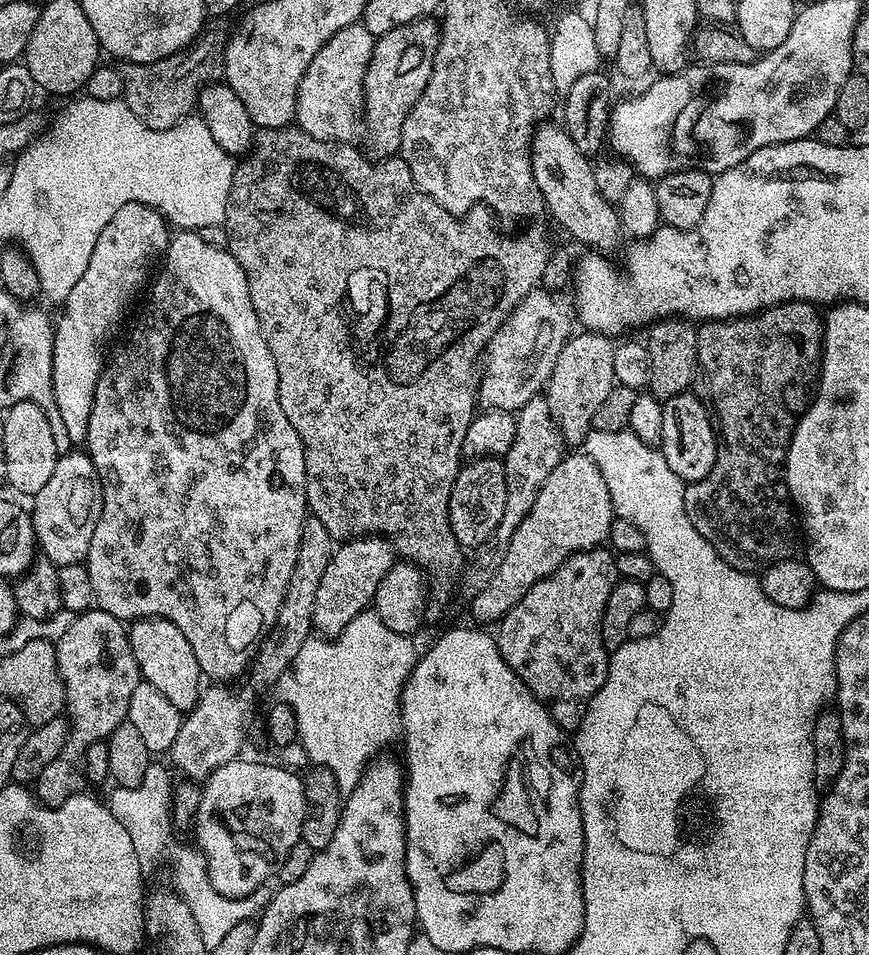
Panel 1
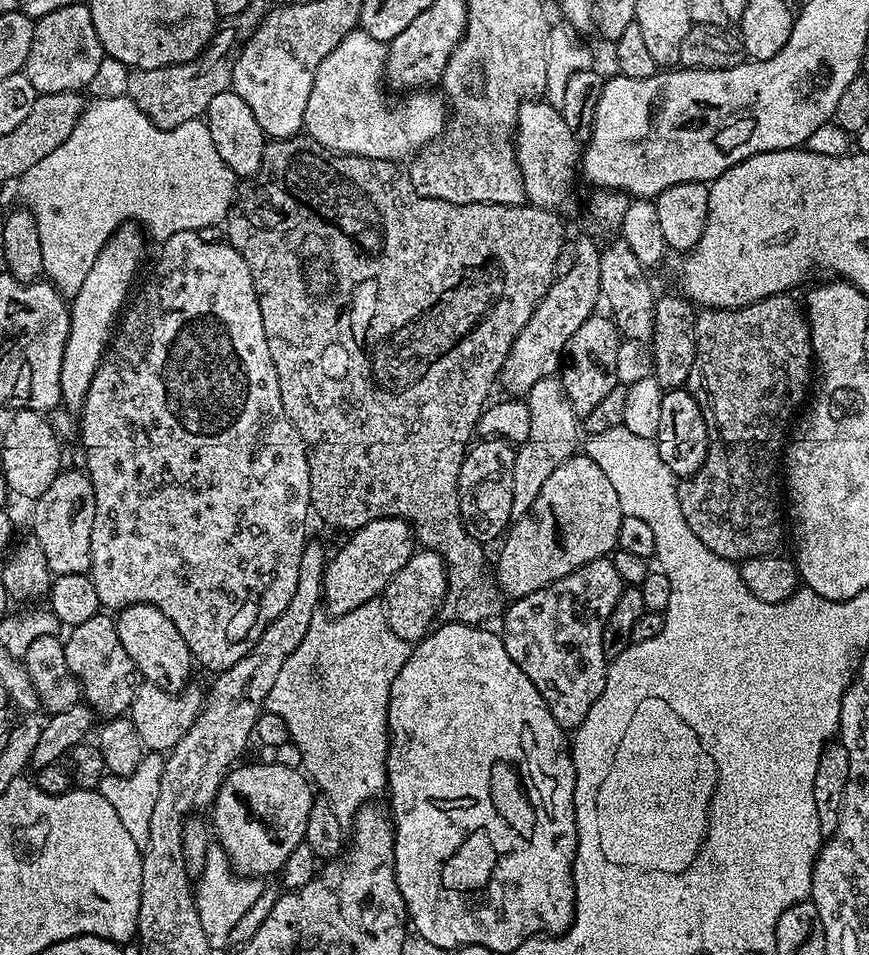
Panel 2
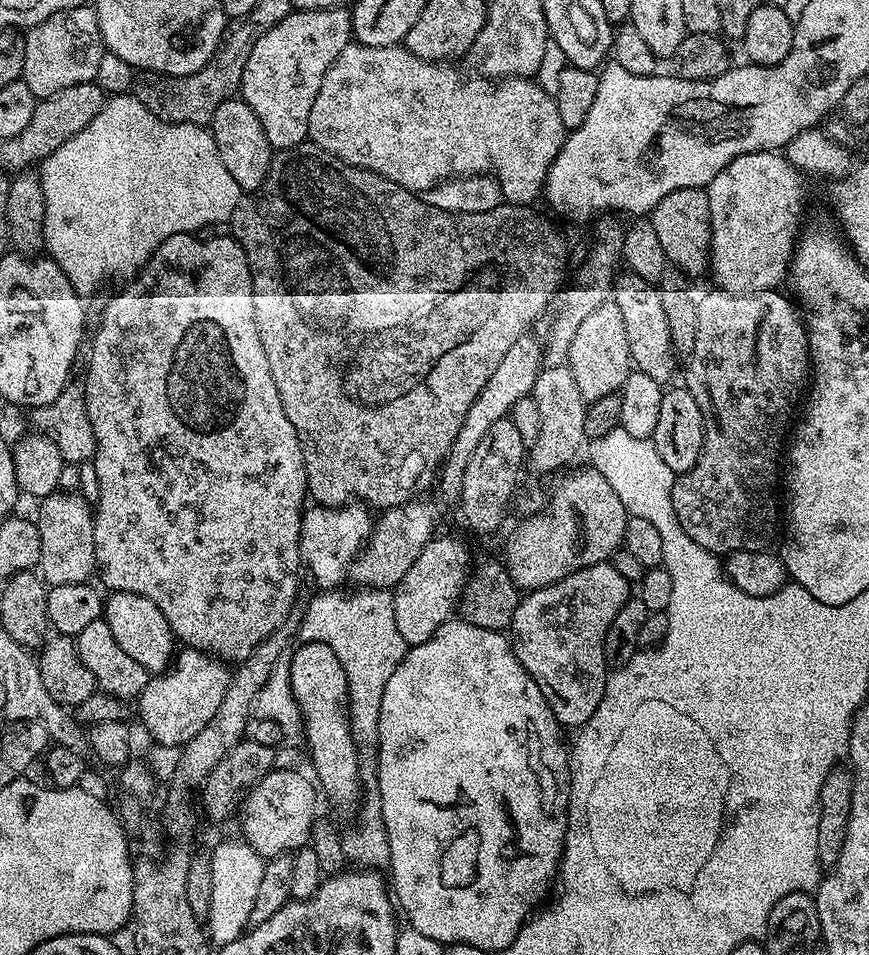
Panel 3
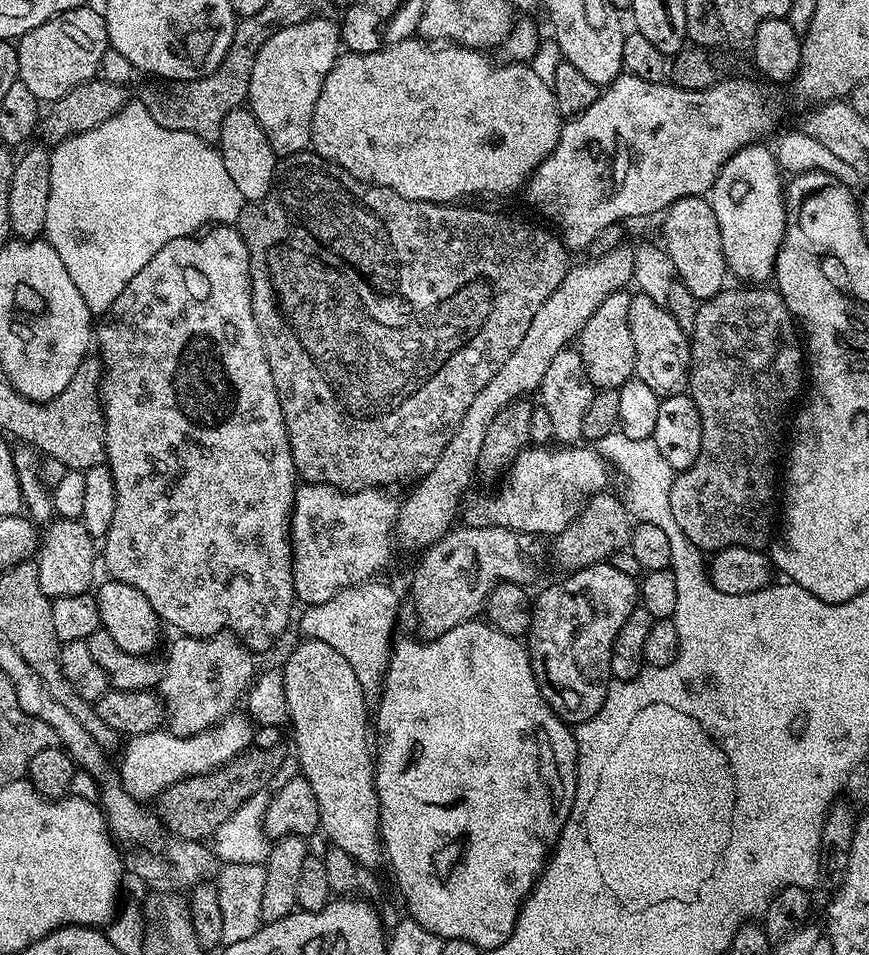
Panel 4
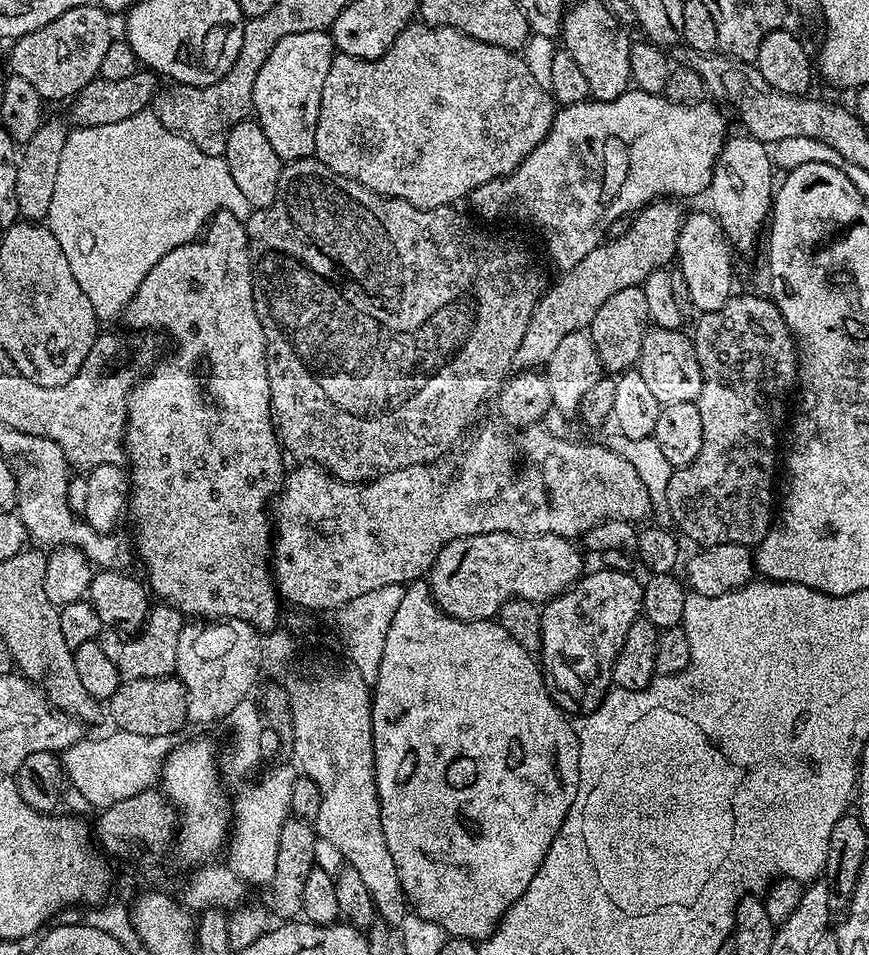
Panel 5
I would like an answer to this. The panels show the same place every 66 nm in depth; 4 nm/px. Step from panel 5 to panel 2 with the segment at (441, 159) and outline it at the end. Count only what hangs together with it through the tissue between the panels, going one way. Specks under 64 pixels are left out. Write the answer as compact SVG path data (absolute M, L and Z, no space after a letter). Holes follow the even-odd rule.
M358 26L322 58L322 66L314 74L314 86L310 86L310 99L306 101L303 131L308 139L344 156L404 162L445 131L446 100L439 91L409 91L405 95L408 97L392 108L384 85L387 57L387 43L370 38ZM529 100L518 110L514 133L516 161L522 174L527 203L536 208L560 210L572 196L572 183L576 176L578 180L578 141L560 116L559 107L552 102L540 103L544 102Z

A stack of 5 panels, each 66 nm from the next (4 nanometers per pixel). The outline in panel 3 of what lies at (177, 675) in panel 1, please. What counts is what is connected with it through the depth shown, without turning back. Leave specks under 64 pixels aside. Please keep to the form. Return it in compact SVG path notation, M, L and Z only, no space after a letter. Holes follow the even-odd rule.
M112 592L105 599L103 619L110 626L110 634L114 634L114 642L118 642L124 653L138 662L138 666L150 674L168 671L178 651L178 641L172 635L170 622L166 622L166 614L162 614L150 598L142 598L142 594L133 592Z

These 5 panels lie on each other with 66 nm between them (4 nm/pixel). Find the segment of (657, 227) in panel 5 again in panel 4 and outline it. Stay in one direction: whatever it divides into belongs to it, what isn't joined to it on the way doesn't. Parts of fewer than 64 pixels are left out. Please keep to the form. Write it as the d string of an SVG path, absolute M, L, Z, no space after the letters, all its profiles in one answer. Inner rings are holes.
M621 246L602 254L601 257L586 260L585 264L573 263L566 278L562 278L558 290L554 290L554 294L550 294L550 298L546 298L546 302L538 306L534 322L530 322L530 330L526 330L514 354L510 354L510 358L502 362L498 374L494 374L494 378L490 378L490 382L486 382L486 386L478 390L478 395L474 402L470 402L462 422L458 422L454 438L446 442L446 450L442 450L438 462L434 462L434 470L419 477L412 497L405 504L403 501L399 505L395 530L399 543L401 540L408 548L417 544L417 549L423 550L441 540L450 531L457 523L458 511L462 506L460 495L471 486L472 479L478 476L482 442L486 442L486 430L490 430L490 422L494 422L498 410L514 400L527 397L527 392L535 393L542 378L546 378L546 370L550 362L554 362L558 350L569 347L579 337L590 314L594 314L594 310L598 310L598 306L602 306L602 302L606 302L610 294L625 291L629 287L627 284L633 283L636 252L628 249L628 246Z

